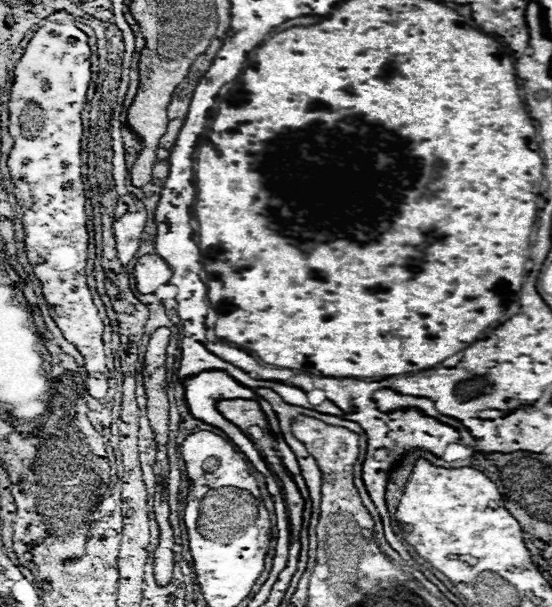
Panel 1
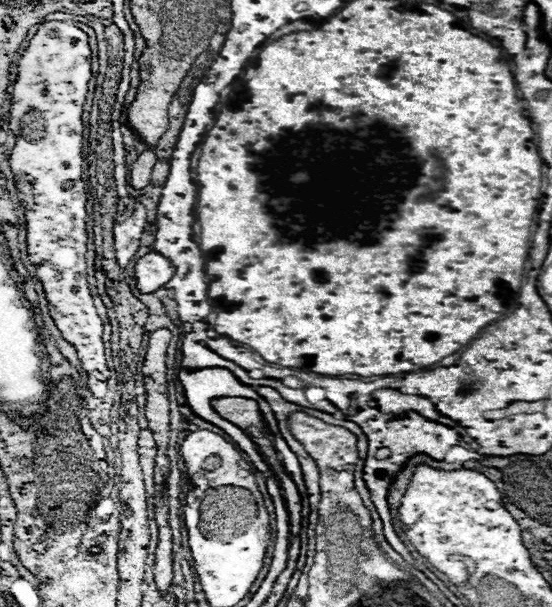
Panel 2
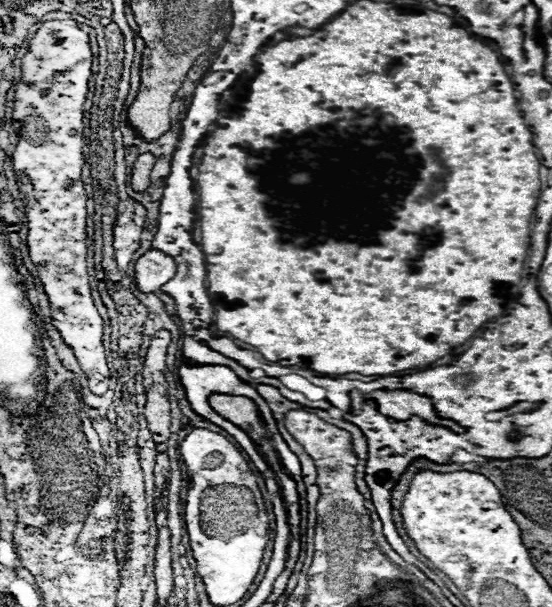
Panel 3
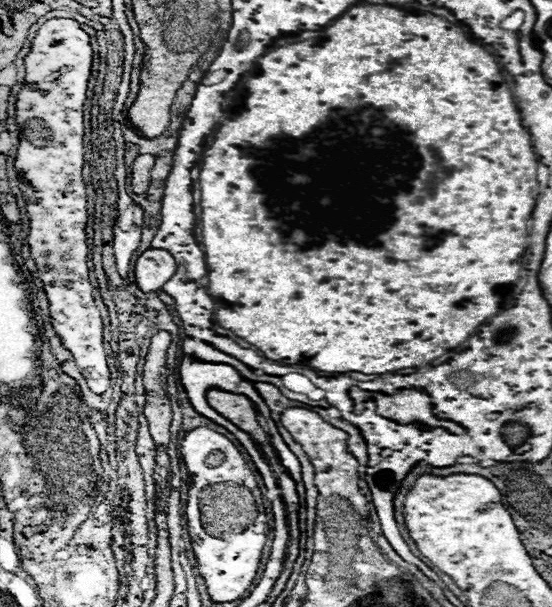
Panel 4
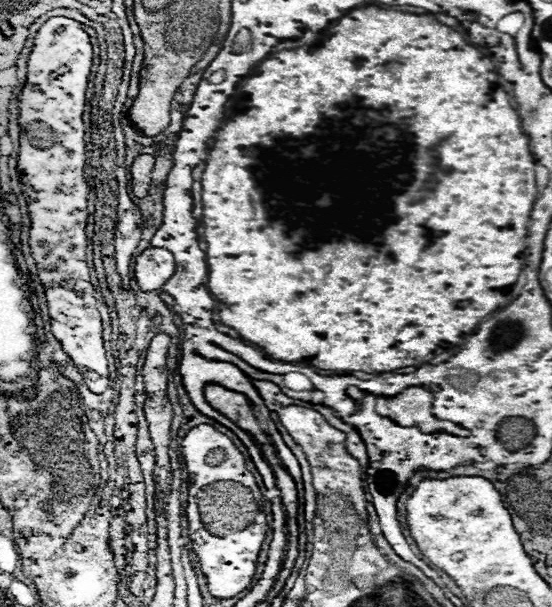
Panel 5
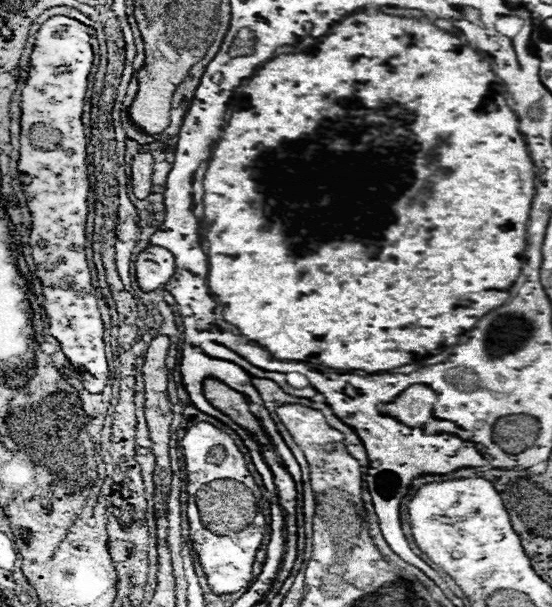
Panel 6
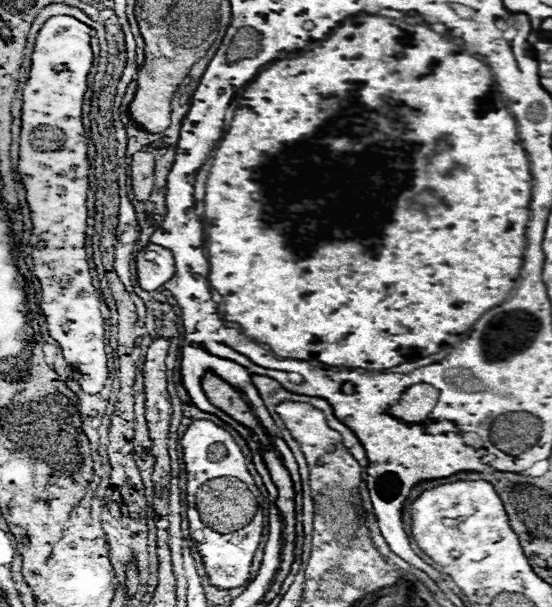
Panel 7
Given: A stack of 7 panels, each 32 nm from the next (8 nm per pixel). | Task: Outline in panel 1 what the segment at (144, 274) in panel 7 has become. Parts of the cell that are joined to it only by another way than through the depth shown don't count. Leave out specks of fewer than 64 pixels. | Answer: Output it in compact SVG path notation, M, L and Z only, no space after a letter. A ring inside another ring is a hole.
M148 254L138 258L138 264L134 266L134 278L140 294L152 294L158 286L168 284L168 280L172 278L172 270L164 260L156 260Z

